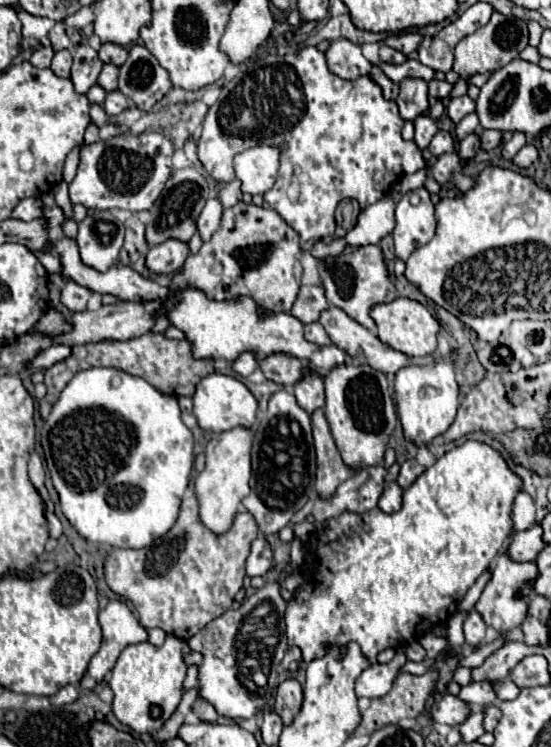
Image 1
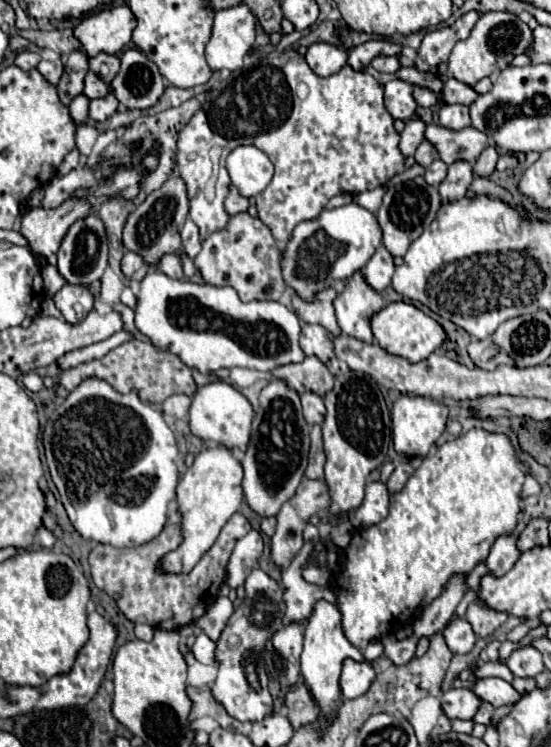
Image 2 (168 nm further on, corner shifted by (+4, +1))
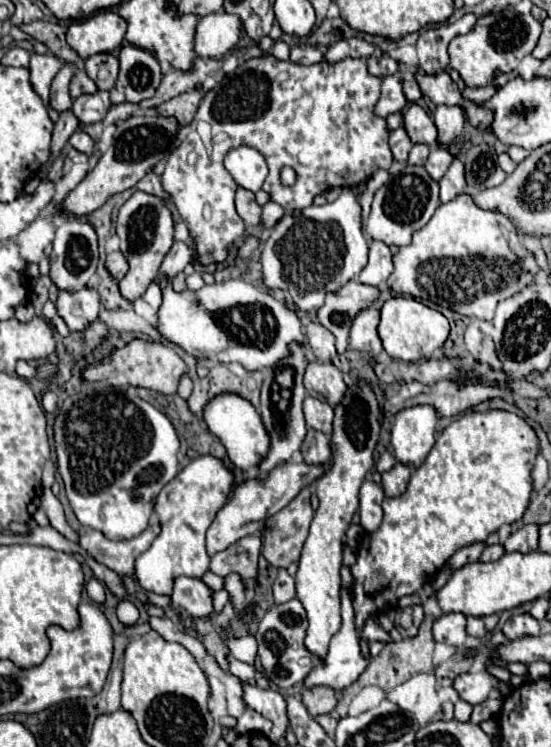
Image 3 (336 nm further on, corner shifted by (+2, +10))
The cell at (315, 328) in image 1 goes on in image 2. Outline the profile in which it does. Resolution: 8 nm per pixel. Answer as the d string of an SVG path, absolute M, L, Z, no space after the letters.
M304 324L300 334L300 346L306 356L316 356L324 364L334 358L334 346L332 346L330 334L322 326Z

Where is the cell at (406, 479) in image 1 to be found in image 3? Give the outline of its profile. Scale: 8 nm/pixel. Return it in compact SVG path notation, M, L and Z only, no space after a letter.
M396 463L390 471L382 473L382 487L388 497L398 497L404 493L410 479L410 467Z

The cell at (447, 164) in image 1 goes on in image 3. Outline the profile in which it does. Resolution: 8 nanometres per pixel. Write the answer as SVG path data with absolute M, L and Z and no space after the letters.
M432 147L430 149L430 157L428 157L428 161L426 161L426 171L430 173L430 177L432 179L436 179L436 181L440 181L442 177L444 177L444 173L448 171L448 167L450 167L450 163L452 163L452 155L450 155L450 151L448 149L440 149L440 147Z

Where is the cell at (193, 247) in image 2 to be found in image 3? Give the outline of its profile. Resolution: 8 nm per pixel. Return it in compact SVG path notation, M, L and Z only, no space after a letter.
M174 241L170 253L166 255L160 271L158 271L158 279L160 277L168 277L172 279L178 271L182 271L190 261L192 261L192 245L184 243L184 241Z

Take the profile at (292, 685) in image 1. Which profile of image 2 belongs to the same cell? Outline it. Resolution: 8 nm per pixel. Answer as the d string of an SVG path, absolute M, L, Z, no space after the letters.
M306 684L302 686L294 686L288 694L286 694L286 708L288 708L288 718L290 724L298 730L310 722L314 722L320 716L320 708L314 702L310 690Z

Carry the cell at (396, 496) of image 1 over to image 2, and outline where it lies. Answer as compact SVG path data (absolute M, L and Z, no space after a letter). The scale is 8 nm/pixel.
M370 482L366 486L364 502L352 514L350 522L356 528L370 528L370 526L378 524L388 514L388 498L390 498L390 492L382 482Z

